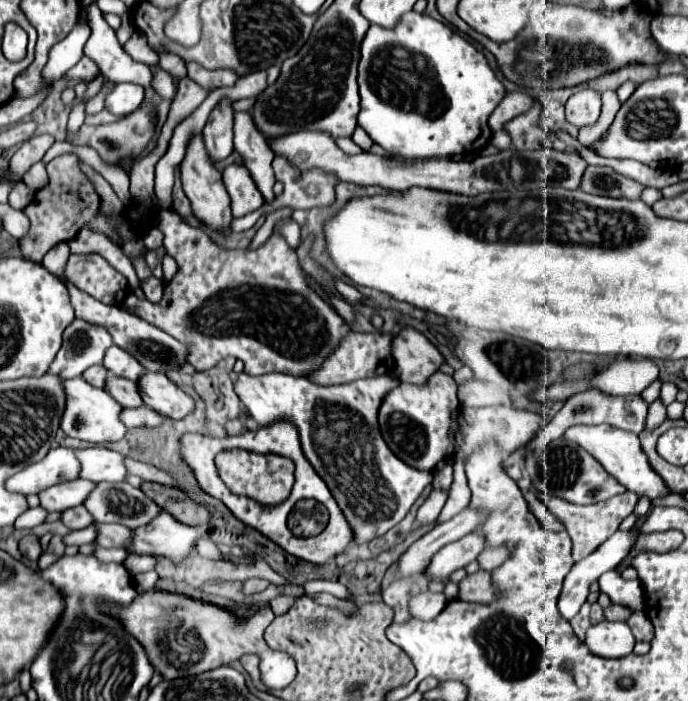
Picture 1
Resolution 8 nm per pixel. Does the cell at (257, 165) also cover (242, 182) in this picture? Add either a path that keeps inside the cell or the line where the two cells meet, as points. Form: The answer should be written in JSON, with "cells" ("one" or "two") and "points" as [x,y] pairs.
{"cells":"two","points":[[242,165],[253,177],[265,202]]}

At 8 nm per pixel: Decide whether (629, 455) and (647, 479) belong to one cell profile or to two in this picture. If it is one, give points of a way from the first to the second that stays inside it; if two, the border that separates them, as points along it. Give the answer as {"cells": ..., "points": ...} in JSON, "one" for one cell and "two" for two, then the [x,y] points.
{"cells":"one","points":[[636,478]]}

